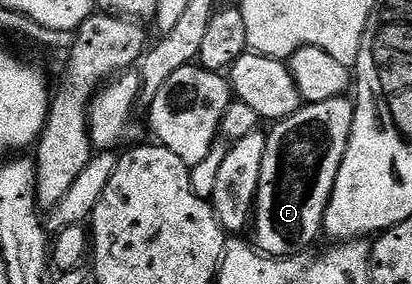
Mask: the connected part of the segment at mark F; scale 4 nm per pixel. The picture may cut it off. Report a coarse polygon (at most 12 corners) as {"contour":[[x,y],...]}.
{"contour":[[354,99],[306,103],[266,135],[252,216],[294,257],[322,222]]}

